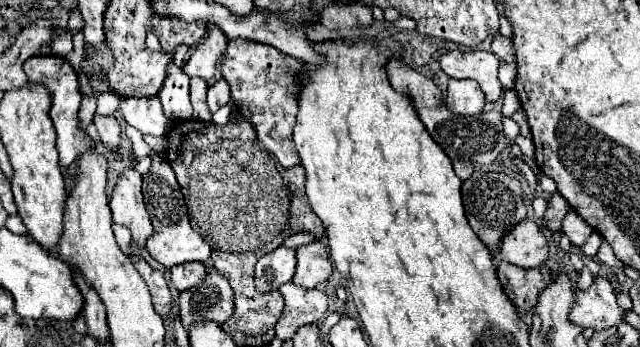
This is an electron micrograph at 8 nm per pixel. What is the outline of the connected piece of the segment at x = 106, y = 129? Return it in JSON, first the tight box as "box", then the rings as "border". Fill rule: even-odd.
{"box":[95,114,123,156],"border":[[[95,114],[95,126],[97,126],[97,132],[99,132],[101,142],[107,148],[107,152],[117,156],[119,154],[119,144],[121,144],[121,138],[123,138],[119,120],[115,116]]]}

